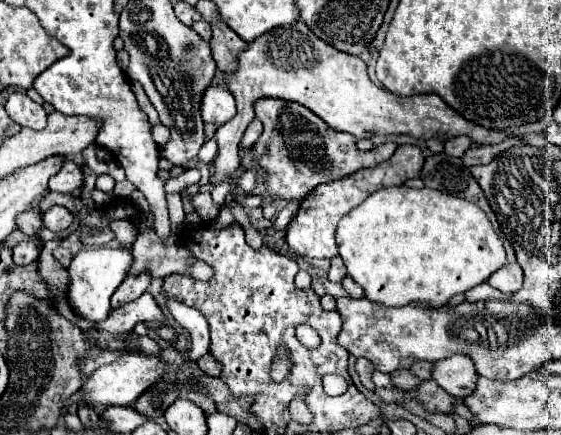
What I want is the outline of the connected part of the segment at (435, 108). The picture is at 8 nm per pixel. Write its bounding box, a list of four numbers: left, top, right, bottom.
[211,20,507,186]

